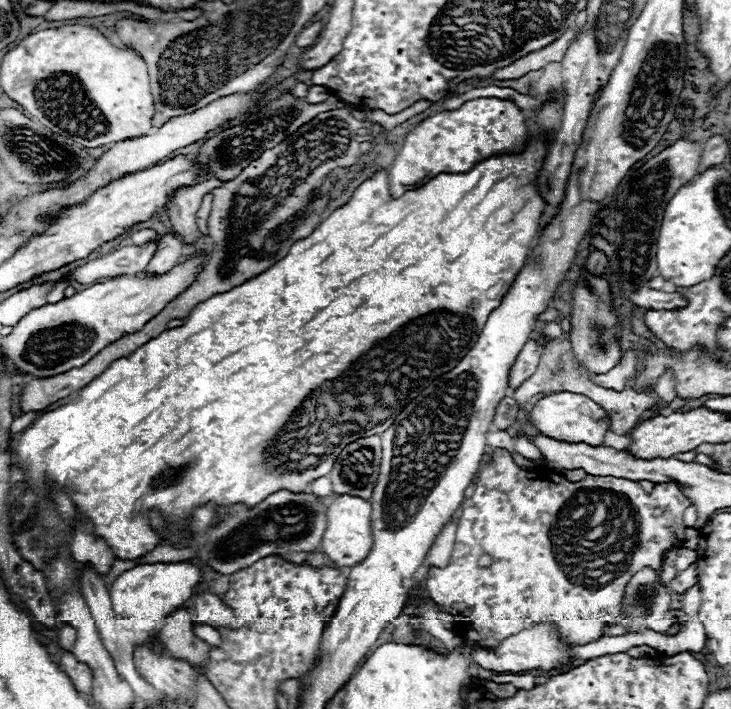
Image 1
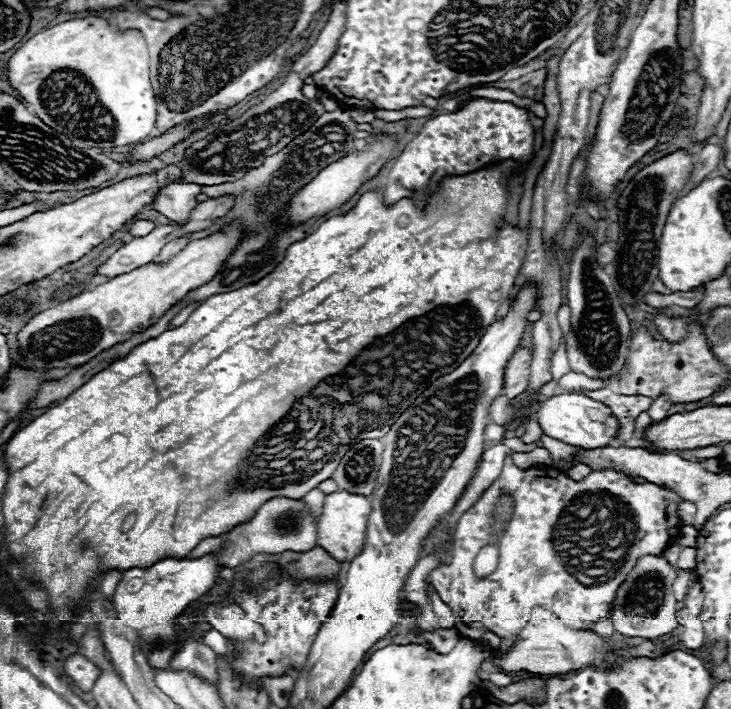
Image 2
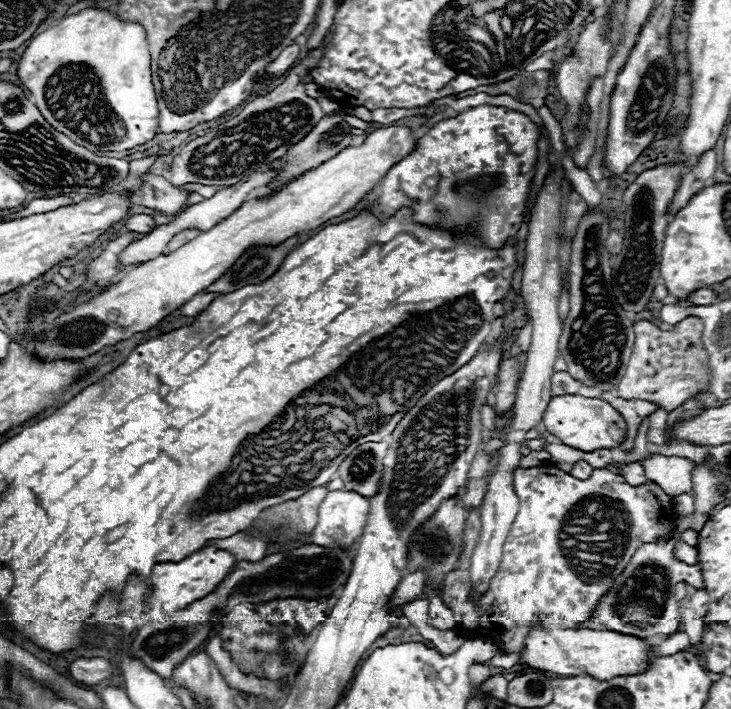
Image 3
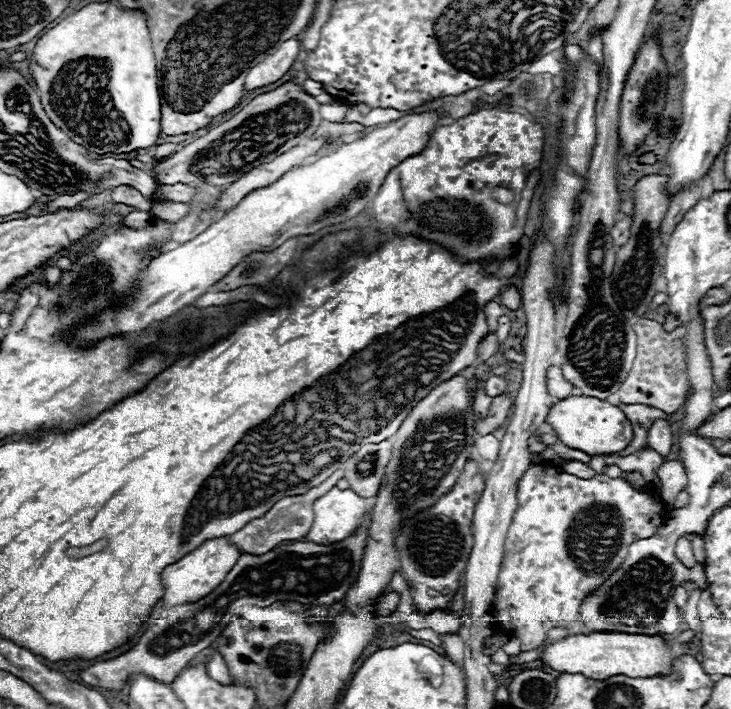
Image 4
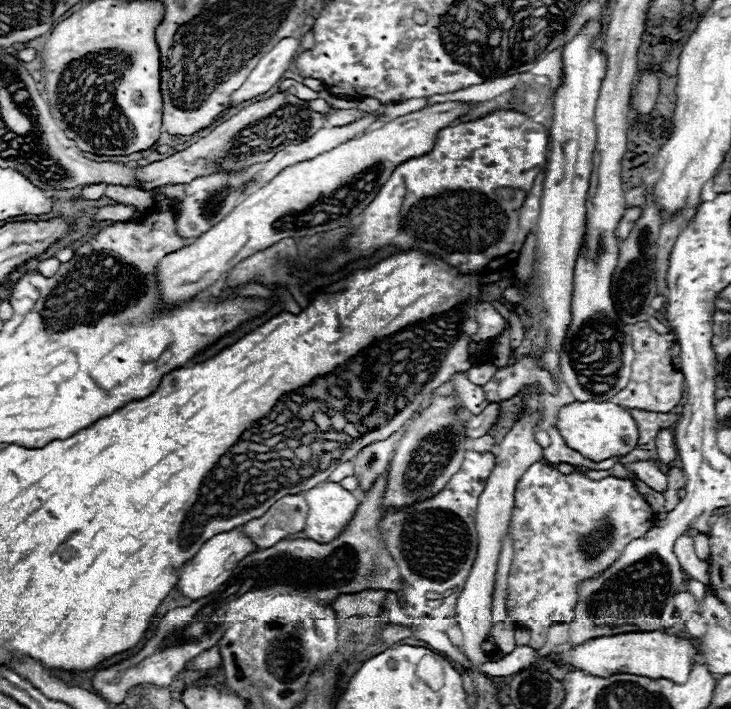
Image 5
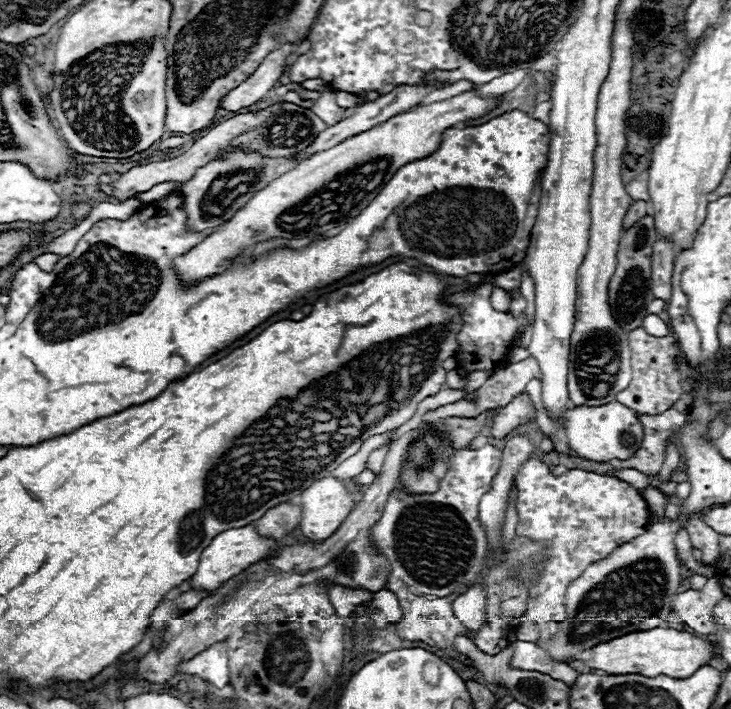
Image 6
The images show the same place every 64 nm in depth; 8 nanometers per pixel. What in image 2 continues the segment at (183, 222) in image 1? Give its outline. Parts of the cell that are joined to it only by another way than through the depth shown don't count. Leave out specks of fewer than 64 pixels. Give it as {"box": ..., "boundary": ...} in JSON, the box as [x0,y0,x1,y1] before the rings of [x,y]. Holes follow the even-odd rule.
{"box":[150,184,202,222],"boundary":[[[166,184],[150,208],[164,214],[168,220],[186,222],[190,208],[198,206],[196,196],[200,194],[200,188],[202,186],[198,184]]]}

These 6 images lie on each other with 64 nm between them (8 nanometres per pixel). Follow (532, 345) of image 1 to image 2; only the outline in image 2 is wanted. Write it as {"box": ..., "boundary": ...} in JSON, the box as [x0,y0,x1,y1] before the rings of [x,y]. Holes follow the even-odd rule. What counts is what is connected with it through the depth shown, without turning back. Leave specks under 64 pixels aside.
{"box":[502,348,530,400],"boundary":[[[520,348],[512,354],[512,358],[508,360],[506,368],[504,368],[504,386],[502,386],[502,394],[510,400],[514,400],[516,396],[520,396],[526,388],[526,380],[528,380],[528,366],[530,366],[530,348]]]}

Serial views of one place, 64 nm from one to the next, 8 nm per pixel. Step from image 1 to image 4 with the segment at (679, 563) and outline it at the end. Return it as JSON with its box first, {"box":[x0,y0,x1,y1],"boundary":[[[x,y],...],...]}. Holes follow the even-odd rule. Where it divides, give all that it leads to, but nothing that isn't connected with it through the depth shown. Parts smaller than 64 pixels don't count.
{"box":[676,538,698,568],"boundary":[[[680,538],[680,540],[676,542],[676,556],[678,556],[678,560],[680,560],[686,568],[692,568],[692,566],[698,564],[696,558],[694,558],[692,544],[690,544],[688,538]]]}

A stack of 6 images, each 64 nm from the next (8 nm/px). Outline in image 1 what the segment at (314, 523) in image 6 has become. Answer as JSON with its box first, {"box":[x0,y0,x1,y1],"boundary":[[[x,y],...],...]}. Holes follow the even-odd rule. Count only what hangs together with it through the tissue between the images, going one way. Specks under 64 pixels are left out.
{"box":[320,494,372,566],"boundary":[[[336,494],[326,510],[326,530],[320,542],[322,552],[330,556],[330,560],[336,566],[354,566],[362,562],[370,548],[372,548],[372,526],[370,526],[370,500],[364,500],[360,496],[348,496],[348,494]]]}

